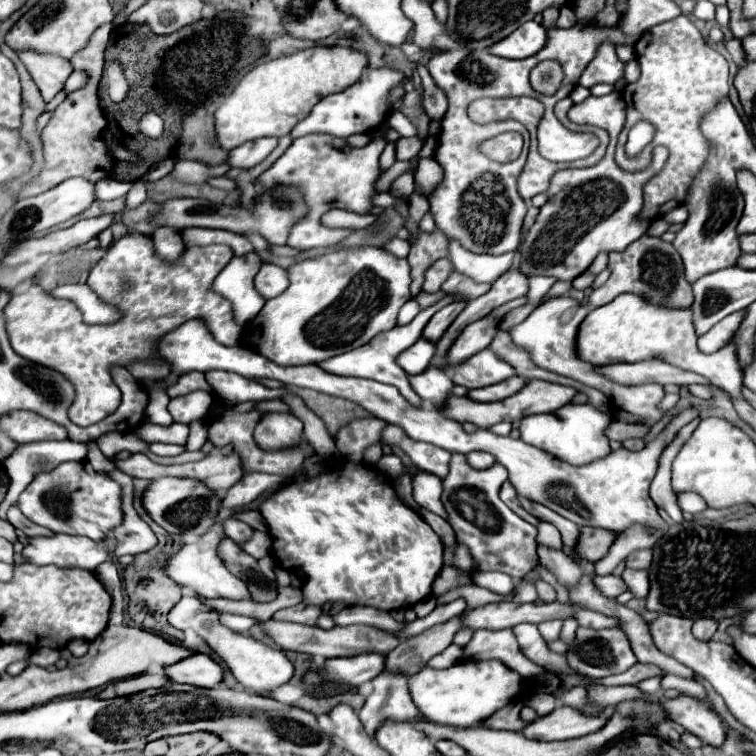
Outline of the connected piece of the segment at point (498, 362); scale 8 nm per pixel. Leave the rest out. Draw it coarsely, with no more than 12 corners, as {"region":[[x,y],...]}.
{"region":[[492,349],[452,367],[452,381],[468,389],[516,375]]}

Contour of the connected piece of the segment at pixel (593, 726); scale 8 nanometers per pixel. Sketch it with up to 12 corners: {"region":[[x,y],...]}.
{"region":[[558,707],[522,731],[528,739],[576,739],[596,733],[602,717]]}

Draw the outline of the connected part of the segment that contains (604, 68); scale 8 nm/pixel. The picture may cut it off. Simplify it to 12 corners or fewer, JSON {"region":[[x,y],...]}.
{"region":[[600,45],[580,85],[618,83],[624,67],[614,45]]}

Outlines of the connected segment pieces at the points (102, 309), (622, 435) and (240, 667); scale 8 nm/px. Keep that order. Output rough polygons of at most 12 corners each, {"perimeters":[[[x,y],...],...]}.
{"perimeters":[[[58,285],[50,295],[74,301],[86,323],[114,323],[118,309],[88,285]],[[616,419],[606,427],[608,439],[626,441],[644,437],[642,425],[622,423]],[[196,595],[168,613],[196,631],[256,695],[288,683],[282,651],[230,631]]]}

